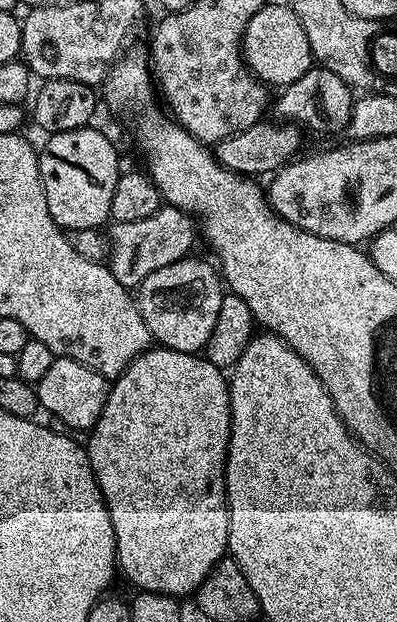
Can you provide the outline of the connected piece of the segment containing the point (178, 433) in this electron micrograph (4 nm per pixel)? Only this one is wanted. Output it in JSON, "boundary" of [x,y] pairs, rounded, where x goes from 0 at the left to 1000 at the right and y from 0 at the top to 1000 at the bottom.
{"boundary":[[[393,555],[360,569],[348,569],[320,587],[315,598],[277,616],[264,643],[264,656],[244,675],[214,711],[219,736],[239,760],[244,778],[254,785],[254,797],[270,812],[275,836],[285,836],[290,857],[290,894],[297,915],[332,936],[343,950],[423,955],[428,961],[451,965],[463,958],[489,957],[504,939],[526,926],[526,920],[547,905],[559,904],[574,889],[577,823],[572,822],[572,722],[582,699],[582,624],[577,608],[564,596],[501,569],[469,569],[443,563],[423,563],[416,556]]]}

